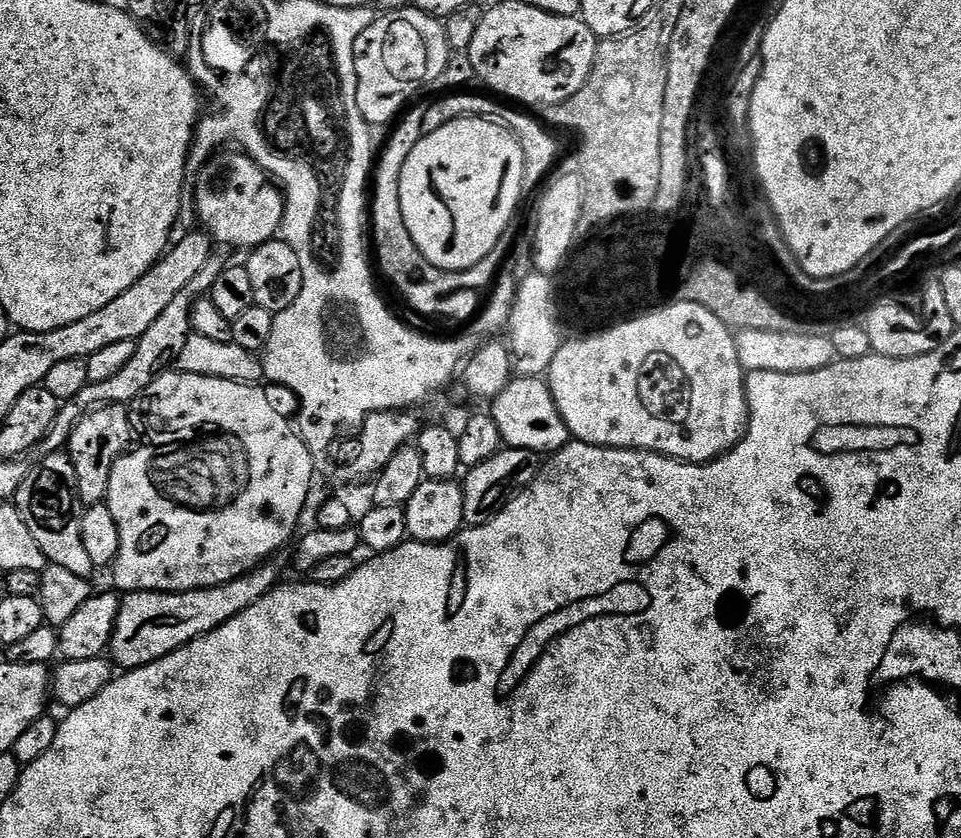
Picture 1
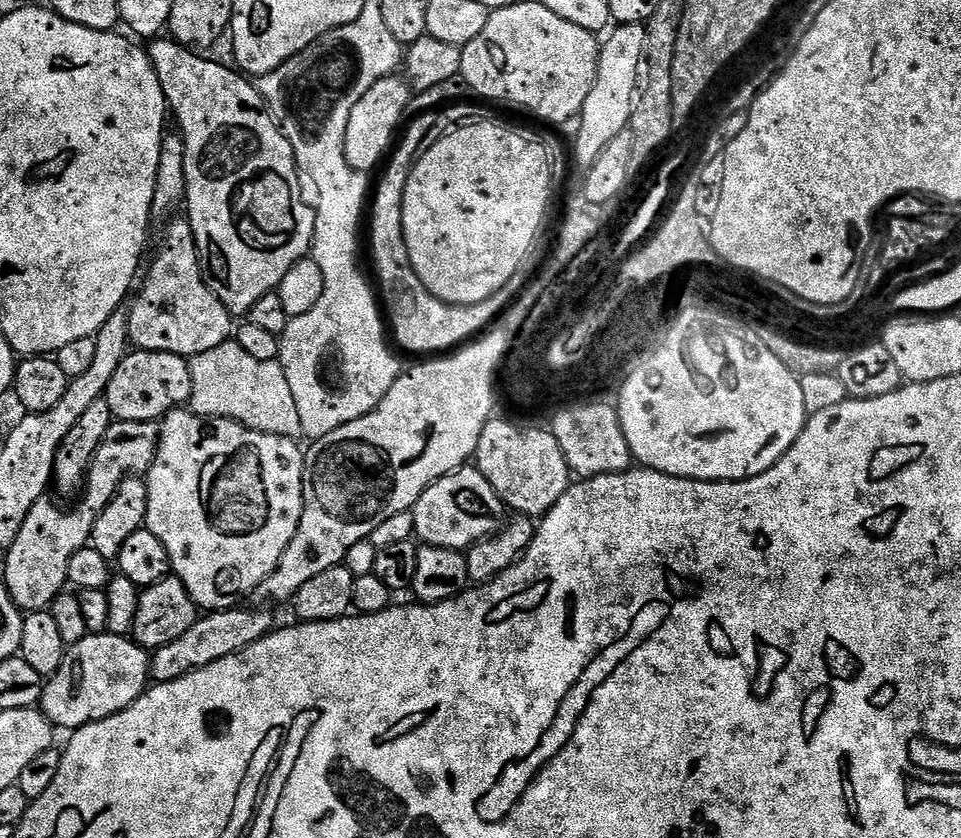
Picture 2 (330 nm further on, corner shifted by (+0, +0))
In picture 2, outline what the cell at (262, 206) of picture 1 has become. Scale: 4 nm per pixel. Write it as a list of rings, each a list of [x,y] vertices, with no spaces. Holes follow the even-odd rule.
[[[156,38],[151,41],[152,45],[147,45],[148,57],[152,59],[152,69],[158,74],[158,82],[164,91],[164,99],[167,107],[176,115],[176,120],[180,123],[179,135],[184,138],[184,149],[186,150],[186,218],[192,227],[192,233],[196,239],[196,250],[200,253],[201,265],[206,269],[206,276],[209,288],[212,293],[228,307],[228,311],[233,317],[247,317],[248,312],[266,294],[279,289],[282,278],[286,278],[286,270],[294,267],[298,261],[305,259],[311,253],[312,241],[315,238],[315,207],[304,201],[304,192],[300,189],[302,175],[296,167],[294,150],[291,149],[287,136],[277,124],[277,120],[269,112],[264,97],[260,95],[260,89],[247,75],[241,74],[235,67],[227,68],[224,64],[219,64],[216,60],[207,60],[207,55],[199,51],[186,48],[182,44],[177,44],[171,38]]]

